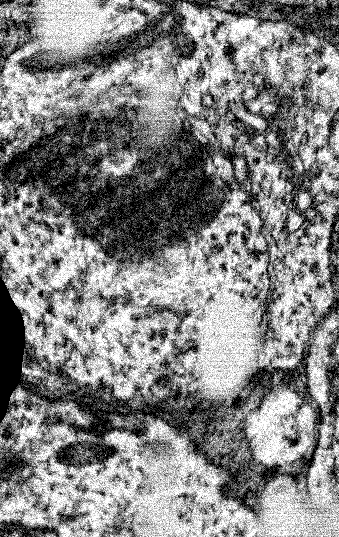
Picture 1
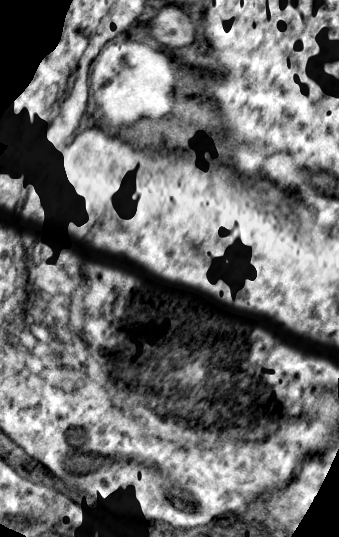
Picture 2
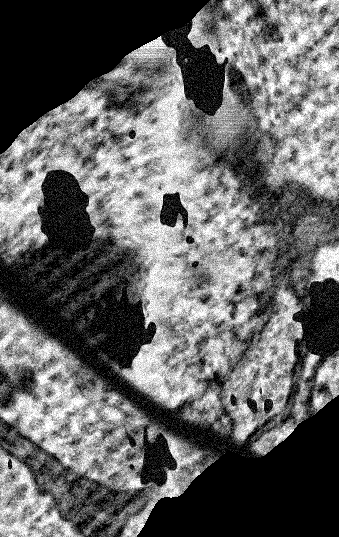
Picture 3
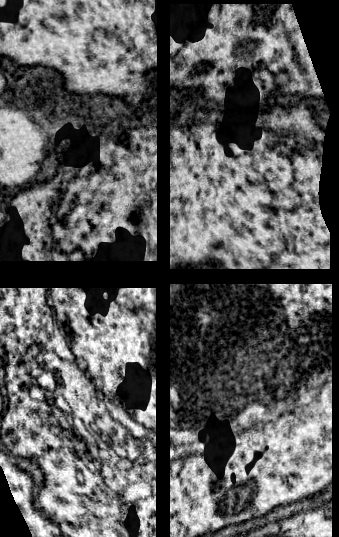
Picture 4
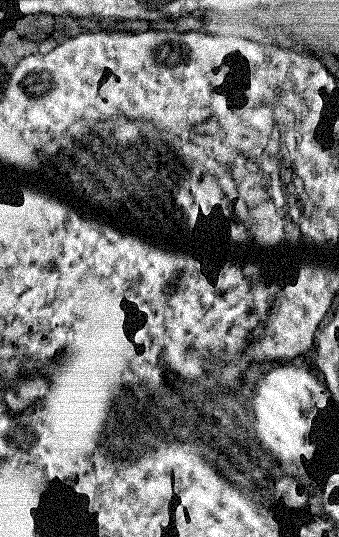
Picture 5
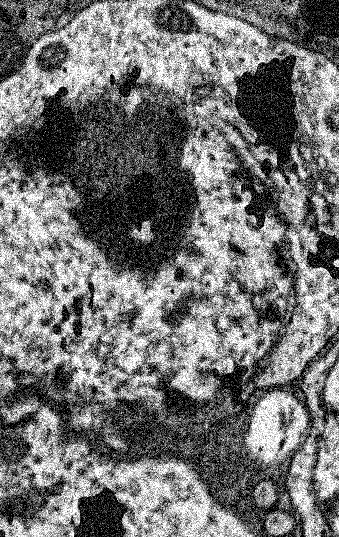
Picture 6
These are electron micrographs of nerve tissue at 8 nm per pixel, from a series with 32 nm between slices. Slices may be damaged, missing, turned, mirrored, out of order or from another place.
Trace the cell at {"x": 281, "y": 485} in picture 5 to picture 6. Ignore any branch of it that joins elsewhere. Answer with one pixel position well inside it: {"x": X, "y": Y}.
{"x": 264, "y": 495}

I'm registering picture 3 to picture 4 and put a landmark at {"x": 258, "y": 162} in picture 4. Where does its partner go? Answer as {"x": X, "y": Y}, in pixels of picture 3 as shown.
{"x": 133, "y": 124}

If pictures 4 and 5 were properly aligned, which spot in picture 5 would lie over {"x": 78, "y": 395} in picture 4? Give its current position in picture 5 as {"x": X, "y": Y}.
{"x": 269, "y": 229}

